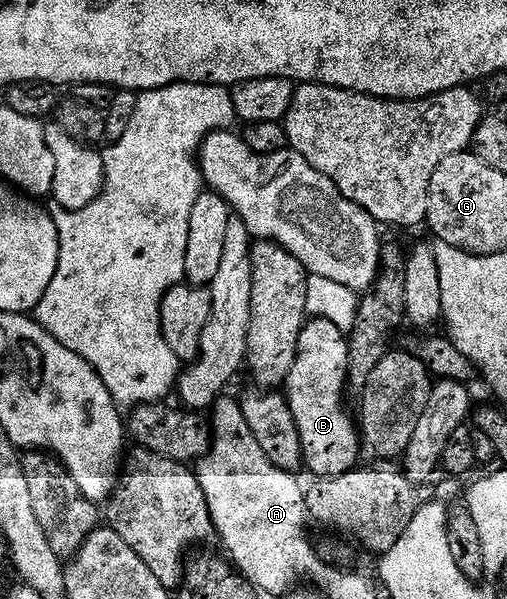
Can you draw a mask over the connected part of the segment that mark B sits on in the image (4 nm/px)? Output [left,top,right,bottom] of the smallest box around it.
[283,319,363,478]

